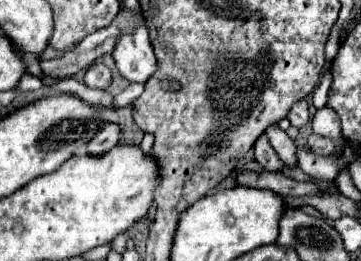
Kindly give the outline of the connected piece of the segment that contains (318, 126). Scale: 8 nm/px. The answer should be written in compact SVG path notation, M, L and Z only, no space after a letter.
M328 107L318 109L314 113L314 117L312 117L312 129L314 129L314 133L326 135L326 137L332 137L332 139L340 139L342 137L340 135L340 123L338 123L336 117L338 115L332 109L328 109Z

